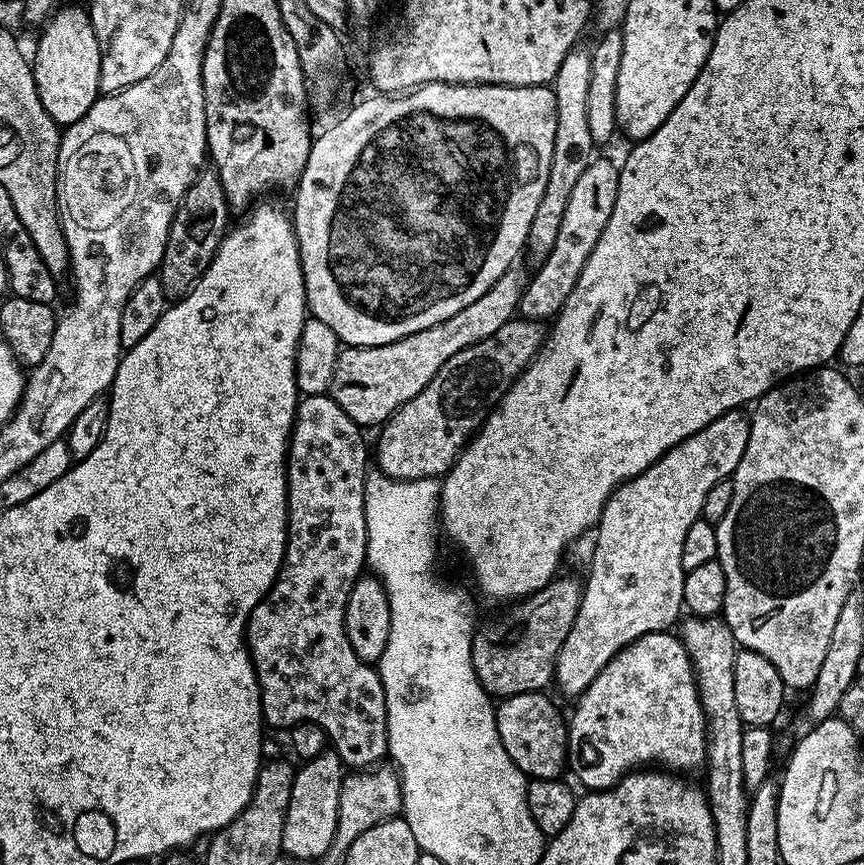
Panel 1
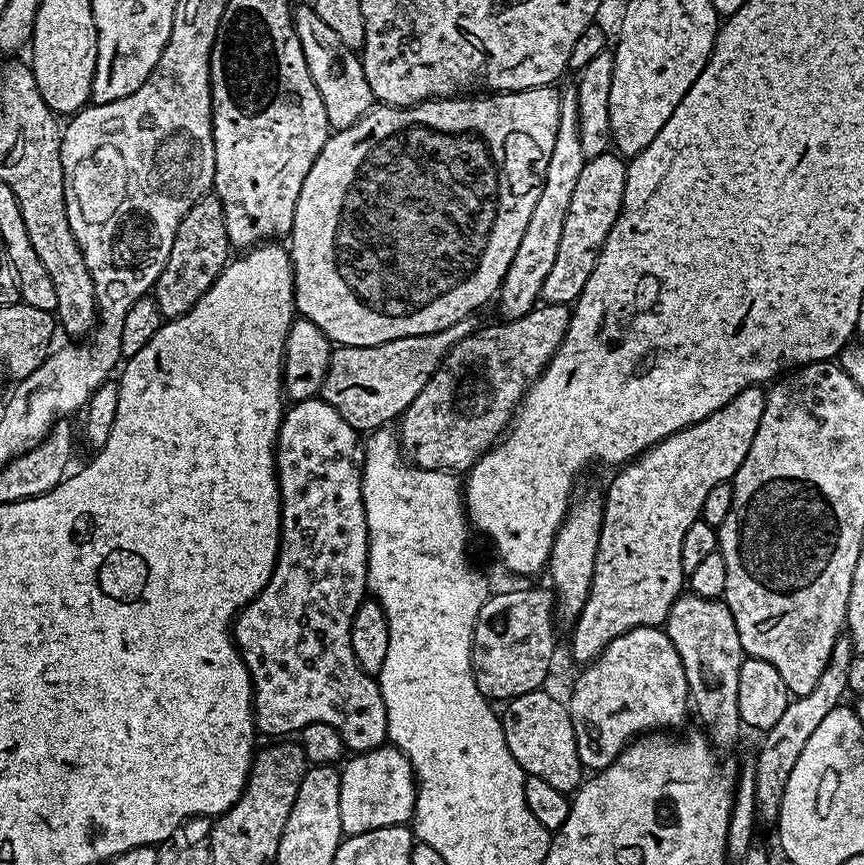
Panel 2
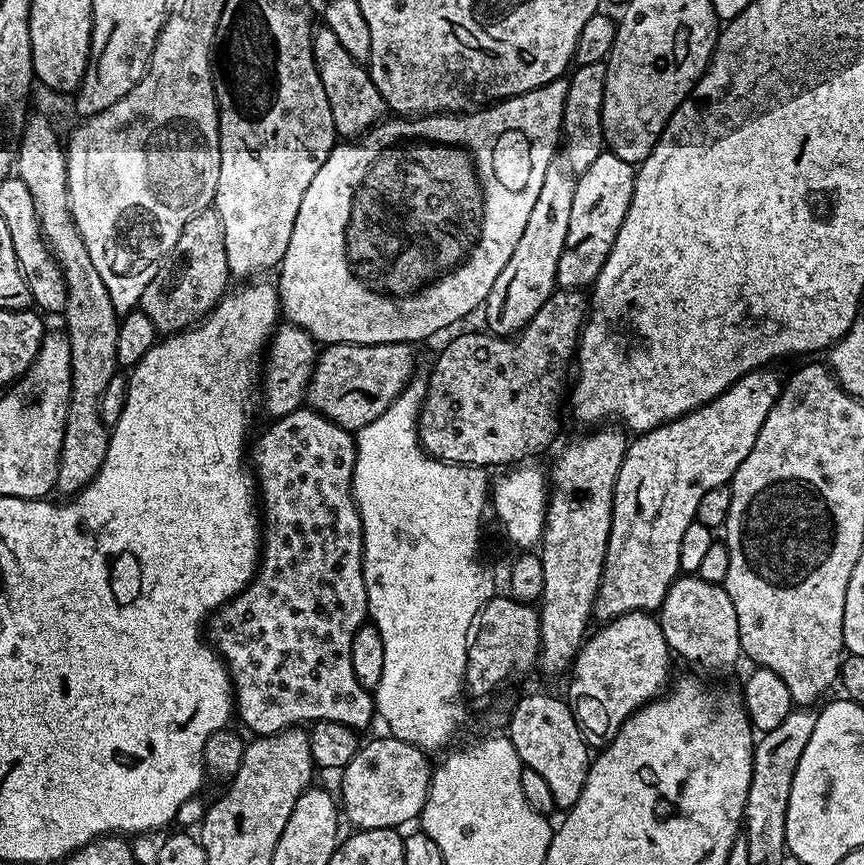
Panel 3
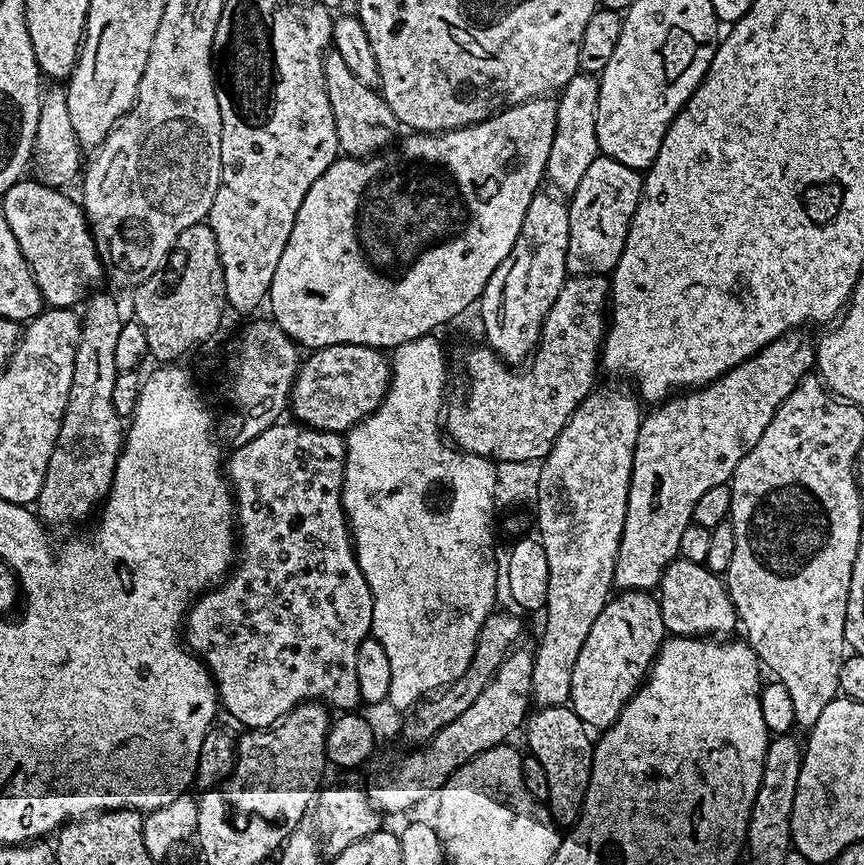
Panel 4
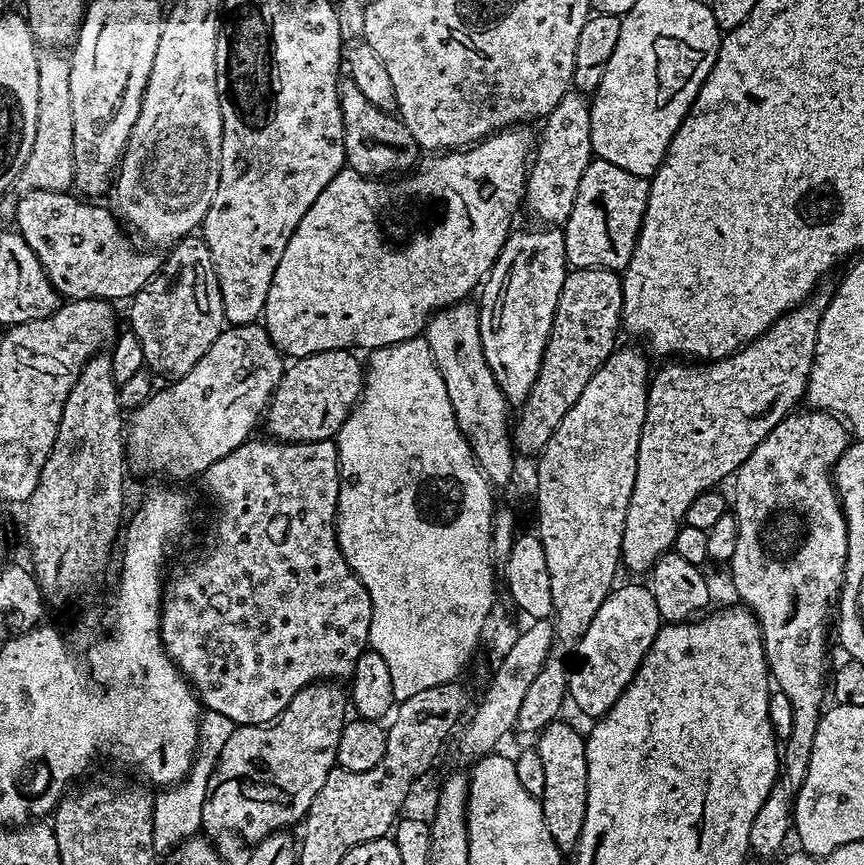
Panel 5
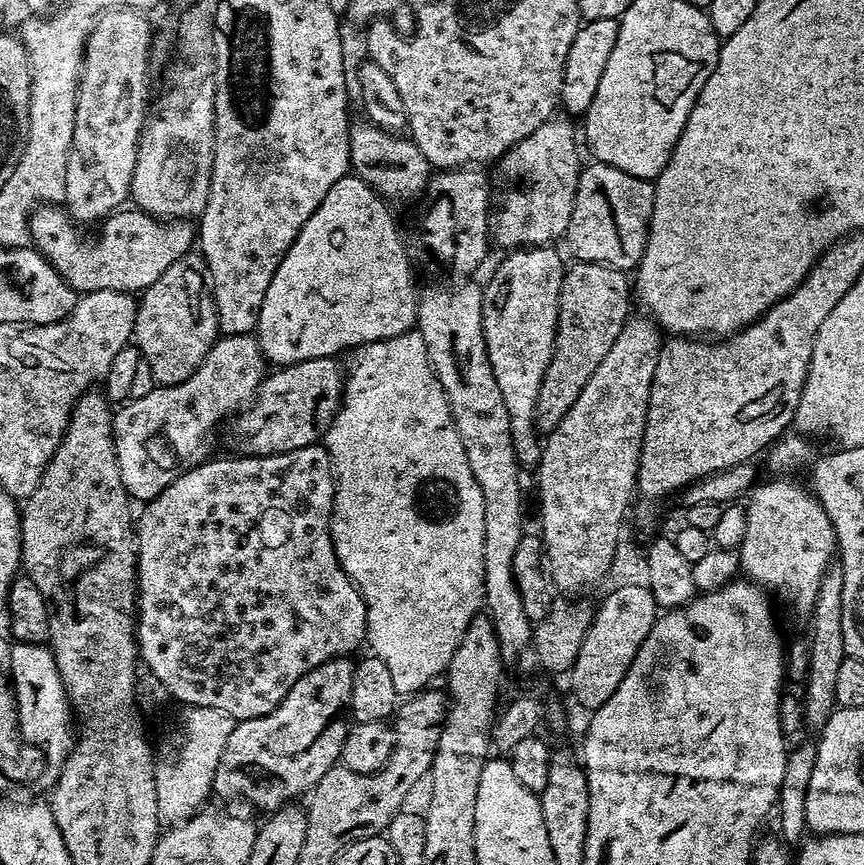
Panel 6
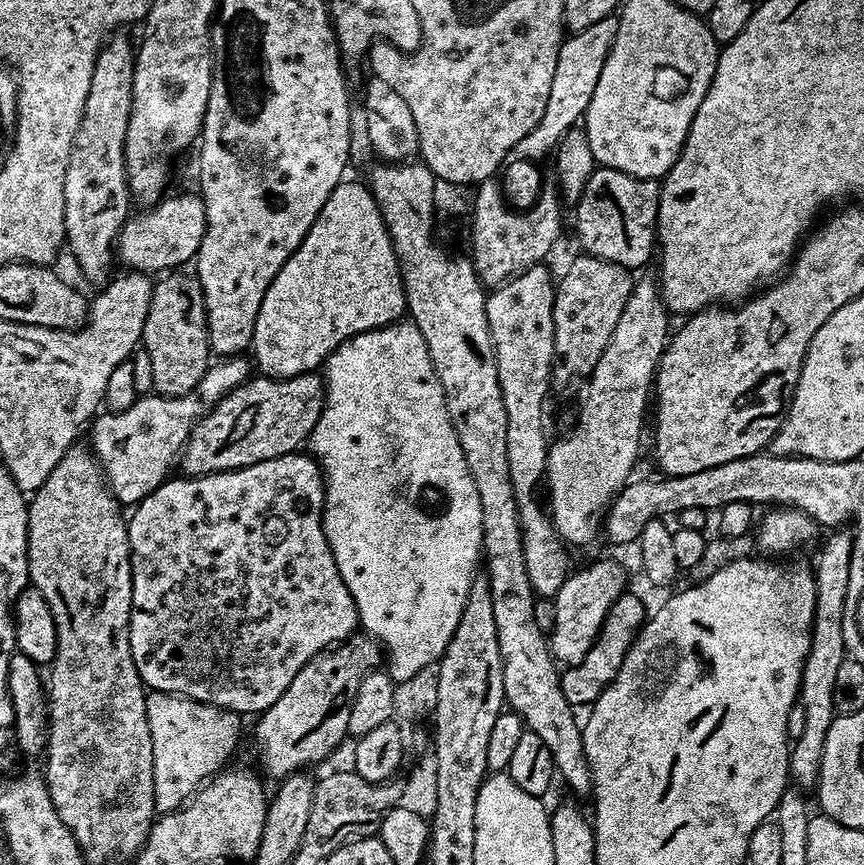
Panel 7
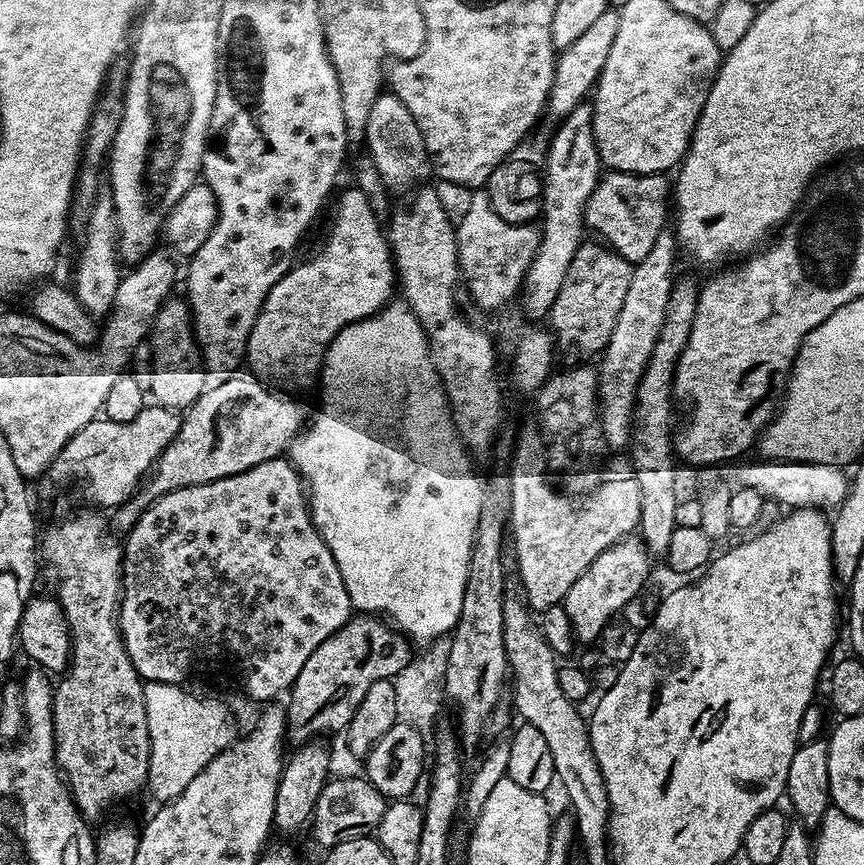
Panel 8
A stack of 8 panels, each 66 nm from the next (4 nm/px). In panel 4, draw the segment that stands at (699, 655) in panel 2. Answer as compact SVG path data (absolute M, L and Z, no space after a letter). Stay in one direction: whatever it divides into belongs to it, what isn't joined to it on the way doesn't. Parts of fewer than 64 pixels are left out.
M679 558L666 566L658 585L660 613L665 633L673 636L724 638L738 628L736 607L728 597L725 581L703 564Z

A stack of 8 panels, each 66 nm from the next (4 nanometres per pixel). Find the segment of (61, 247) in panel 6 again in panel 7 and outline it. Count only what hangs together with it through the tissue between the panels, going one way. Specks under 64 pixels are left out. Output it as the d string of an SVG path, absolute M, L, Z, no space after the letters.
M199 195L172 196L161 199L154 207L144 210L141 216L129 215L120 229L120 239L116 241L115 255L125 264L125 269L135 270L145 274L160 274L165 270L176 270L187 262L195 261L196 252L202 246L202 238L208 223L206 222L206 210L203 199Z

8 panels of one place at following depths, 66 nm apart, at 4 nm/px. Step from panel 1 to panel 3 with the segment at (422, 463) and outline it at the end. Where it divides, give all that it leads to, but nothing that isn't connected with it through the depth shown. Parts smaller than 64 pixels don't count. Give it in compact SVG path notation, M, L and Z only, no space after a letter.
M557 290L553 292L547 302L530 318L530 322L515 336L498 336L487 330L481 332L464 332L461 336L456 336L440 352L440 357L436 360L436 365L432 368L432 378L427 379L428 392L424 395L424 405L420 408L420 423L418 425L418 435L420 444L429 456L436 460L444 460L447 464L470 464L473 468L487 469L488 464L508 464L504 466L514 466L519 462L524 462L527 456L532 456L535 452L542 452L552 444L552 439L560 432L560 395L565 395L564 379L569 379L570 365L573 363L576 349L580 343L580 331L584 329L584 322L588 319L588 309L590 300L583 291L580 290Z

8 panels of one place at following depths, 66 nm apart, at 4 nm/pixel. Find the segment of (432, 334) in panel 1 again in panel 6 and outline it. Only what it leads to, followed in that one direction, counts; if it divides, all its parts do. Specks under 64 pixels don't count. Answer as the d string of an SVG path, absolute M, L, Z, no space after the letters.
M331 356L269 371L255 399L231 421L233 449L245 456L269 456L323 441L344 399L345 375L341 361Z

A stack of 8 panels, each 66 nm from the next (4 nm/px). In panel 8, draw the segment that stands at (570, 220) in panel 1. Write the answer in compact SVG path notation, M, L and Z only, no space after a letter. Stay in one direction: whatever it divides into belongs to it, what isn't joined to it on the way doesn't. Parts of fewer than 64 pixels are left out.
M609 171L590 194L584 211L584 227L633 266L642 262L657 241L670 216L670 180L667 175L636 176Z

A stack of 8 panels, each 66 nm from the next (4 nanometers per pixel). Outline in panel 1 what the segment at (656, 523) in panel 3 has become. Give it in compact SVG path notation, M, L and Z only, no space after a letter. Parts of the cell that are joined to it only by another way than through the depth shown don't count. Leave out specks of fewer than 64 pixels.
M743 411L722 414L722 418L714 418L714 422L698 430L698 434L678 442L678 446L658 458L658 462L651 464L645 472L612 491L600 515L600 522L594 529L596 545L592 548L592 569L583 581L577 617L557 655L554 684L560 687L562 695L578 698L586 686L598 678L606 662L630 646L630 642L651 632L671 629L671 624L675 625L681 619L685 574L682 541L686 539L686 530L690 530L690 526L701 519L702 502L706 502L710 486L719 480L729 479L736 471L738 462L742 462L742 454L746 454L746 442L750 442L751 425L751 419Z

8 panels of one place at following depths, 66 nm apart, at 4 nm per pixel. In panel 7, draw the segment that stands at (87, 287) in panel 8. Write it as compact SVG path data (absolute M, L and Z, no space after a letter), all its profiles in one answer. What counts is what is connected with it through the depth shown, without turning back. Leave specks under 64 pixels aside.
M116 36L107 41L101 48L94 78L90 78L90 94L86 94L86 106L82 110L82 118L78 122L78 130L74 134L74 142L70 150L70 162L66 166L66 182L64 183L64 239L66 248L72 251L80 272L92 284L103 286L108 283L114 264L114 249L120 239L120 229L130 215L130 193L128 191L128 172L124 168L124 143L126 130L132 113L132 83L136 70L134 44L124 36Z

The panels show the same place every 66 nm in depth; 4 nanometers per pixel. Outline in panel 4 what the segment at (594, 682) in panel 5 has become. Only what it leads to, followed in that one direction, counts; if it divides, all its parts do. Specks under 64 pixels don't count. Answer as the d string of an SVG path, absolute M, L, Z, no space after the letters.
M651 591L616 594L594 618L570 678L570 707L585 726L603 730L616 723L626 702L644 682L656 652L666 639L659 599Z

